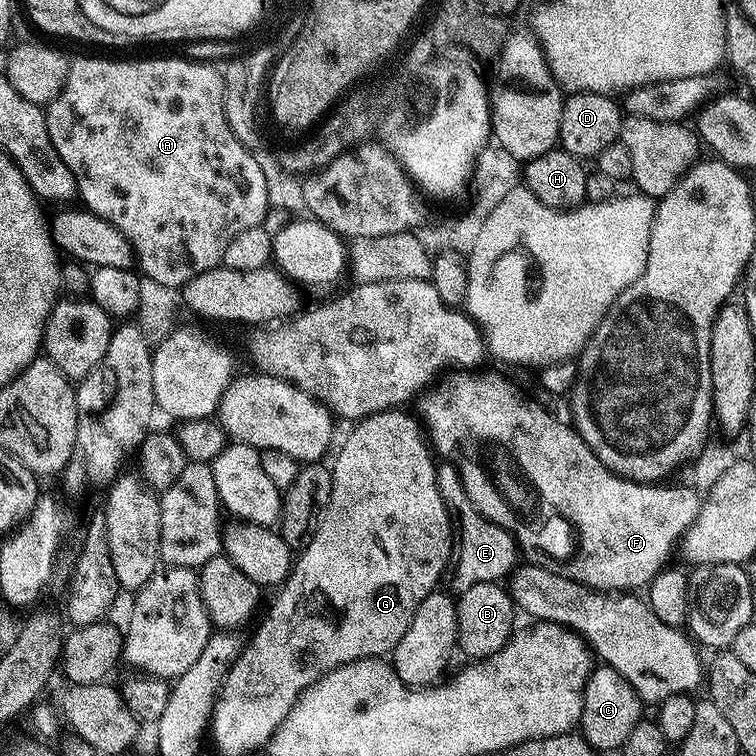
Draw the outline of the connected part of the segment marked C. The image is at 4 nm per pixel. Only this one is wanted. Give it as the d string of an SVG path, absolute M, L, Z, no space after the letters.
M607 666L593 667L592 673L588 675L588 684L584 688L579 731L597 753L619 753L626 738L630 738L630 730L634 730L634 726L642 718L640 707L642 701L639 694L632 689L630 682L626 682L626 678L622 678L622 674L618 674L618 670Z

